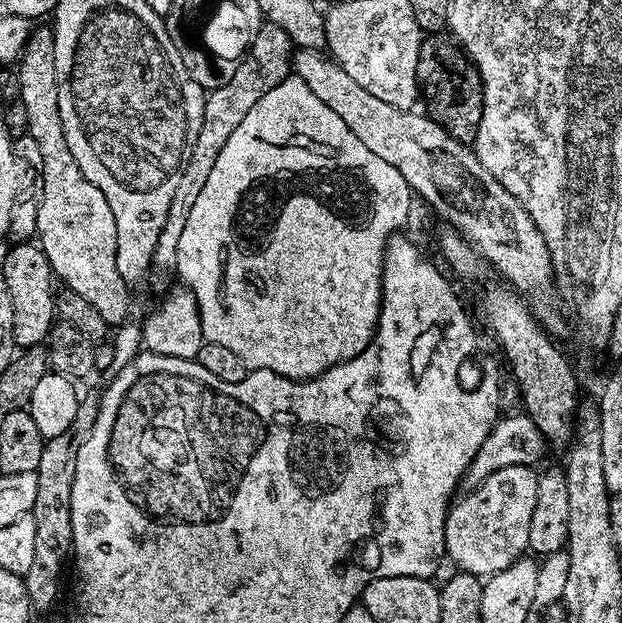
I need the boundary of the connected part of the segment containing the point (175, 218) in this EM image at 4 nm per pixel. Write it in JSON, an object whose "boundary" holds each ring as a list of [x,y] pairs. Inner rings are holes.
{"boundary":[[[263,24],[256,29],[246,54],[239,61],[237,72],[221,88],[210,91],[203,99],[203,115],[201,116],[201,132],[197,132],[197,141],[189,152],[189,160],[185,164],[185,172],[177,184],[177,192],[173,192],[173,201],[169,204],[169,212],[165,214],[165,224],[161,226],[161,236],[157,238],[157,248],[151,257],[151,270],[155,277],[151,282],[155,286],[162,284],[167,273],[172,273],[177,264],[177,244],[181,244],[181,235],[185,224],[189,220],[189,212],[193,203],[199,199],[201,192],[205,189],[206,182],[217,164],[217,156],[221,156],[221,148],[229,136],[233,136],[237,124],[249,116],[249,108],[265,96],[277,84],[281,84],[292,73],[293,70],[293,45],[289,35],[281,27]]]}

